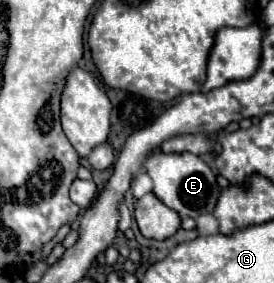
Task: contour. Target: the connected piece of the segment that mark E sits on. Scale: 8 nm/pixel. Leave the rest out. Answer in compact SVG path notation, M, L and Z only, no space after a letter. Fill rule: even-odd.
M153 153L145 161L145 171L153 181L153 193L167 207L175 209L181 217L199 217L211 213L219 199L219 185L211 167L193 153Z

